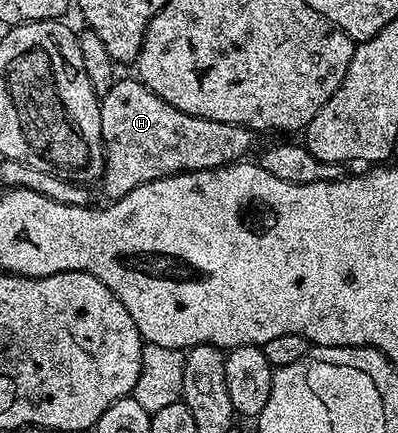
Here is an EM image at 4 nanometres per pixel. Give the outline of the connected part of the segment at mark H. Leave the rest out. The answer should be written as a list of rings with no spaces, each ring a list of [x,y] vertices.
[[[133,76],[118,77],[100,99],[105,173],[99,179],[99,187],[109,200],[127,196],[143,184],[170,178],[172,174],[216,170],[218,166],[240,162],[253,146],[255,134],[248,126],[191,116],[155,96]]]

